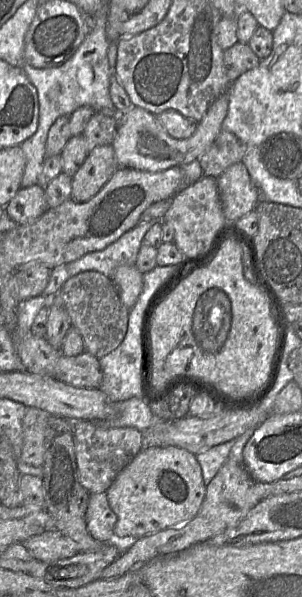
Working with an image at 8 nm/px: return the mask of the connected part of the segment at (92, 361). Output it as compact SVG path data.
M85 351L77 356L61 353L55 365L54 377L75 387L98 389L103 373L99 359Z

